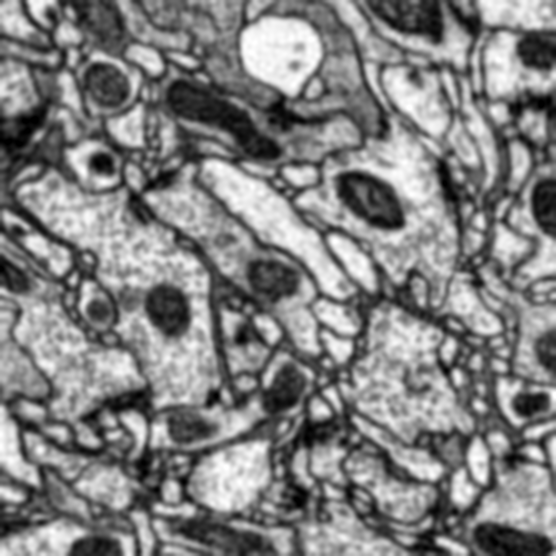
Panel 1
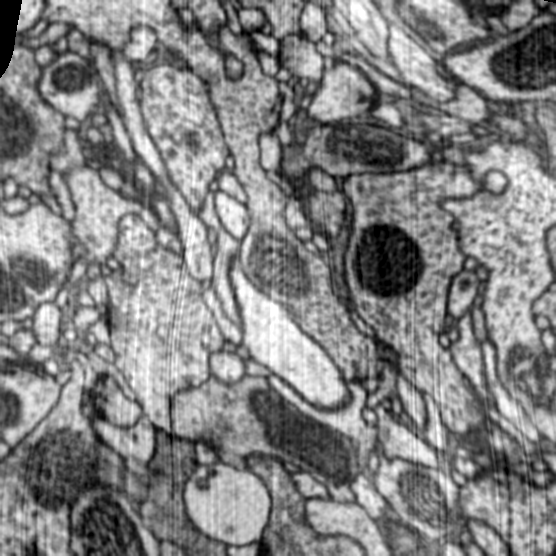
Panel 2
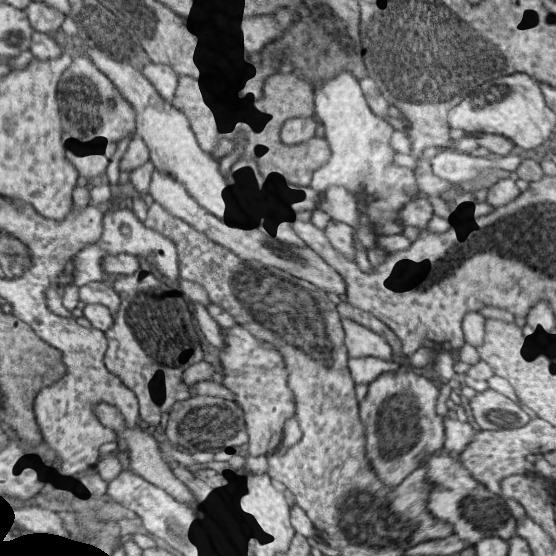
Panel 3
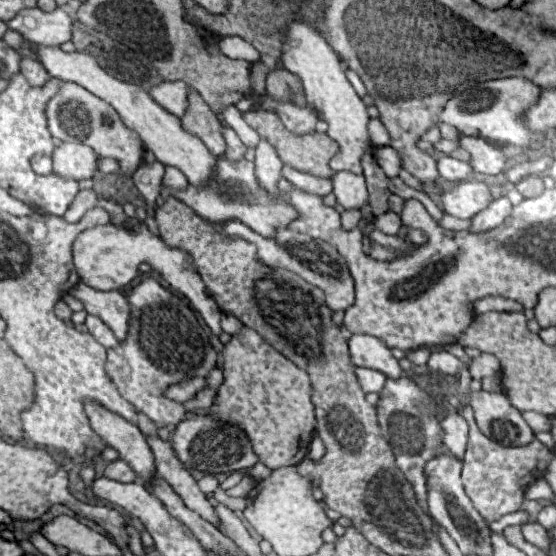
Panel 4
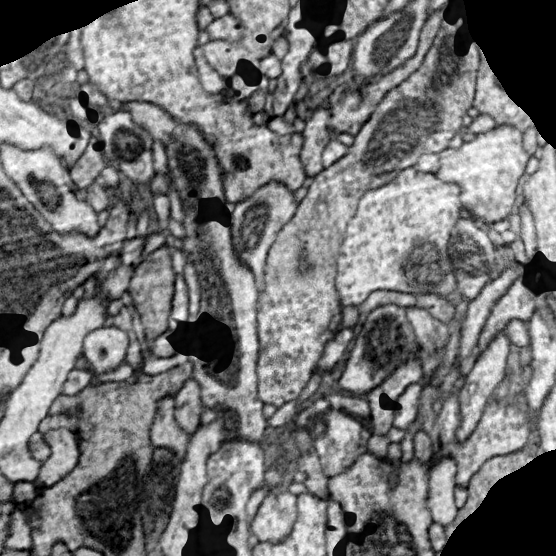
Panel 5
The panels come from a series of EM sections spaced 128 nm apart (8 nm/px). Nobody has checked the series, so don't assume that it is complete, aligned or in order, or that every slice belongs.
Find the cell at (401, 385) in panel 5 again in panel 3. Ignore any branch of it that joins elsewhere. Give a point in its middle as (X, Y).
(97, 292)

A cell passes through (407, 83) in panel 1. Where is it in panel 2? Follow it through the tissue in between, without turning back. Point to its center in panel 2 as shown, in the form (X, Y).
(110, 401)

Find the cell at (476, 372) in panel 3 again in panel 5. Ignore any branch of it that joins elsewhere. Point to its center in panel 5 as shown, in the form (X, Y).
(270, 65)

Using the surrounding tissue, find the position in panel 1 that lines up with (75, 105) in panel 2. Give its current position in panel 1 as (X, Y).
(498, 388)

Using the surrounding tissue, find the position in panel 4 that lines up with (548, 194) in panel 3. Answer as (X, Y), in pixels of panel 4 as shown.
(543, 202)

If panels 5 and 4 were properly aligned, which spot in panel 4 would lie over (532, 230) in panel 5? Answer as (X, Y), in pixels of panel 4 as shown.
(209, 527)

